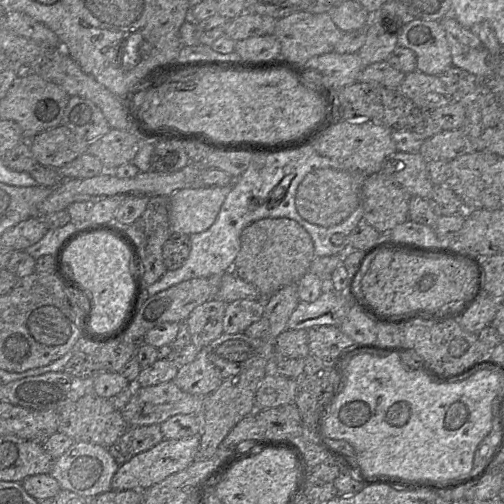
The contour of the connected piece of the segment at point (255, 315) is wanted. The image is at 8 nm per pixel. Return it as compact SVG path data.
M236 300L228 303L223 320L223 333L244 333L263 316L264 300Z

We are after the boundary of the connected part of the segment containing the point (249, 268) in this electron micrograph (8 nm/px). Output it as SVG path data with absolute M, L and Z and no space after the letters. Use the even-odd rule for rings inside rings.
M263 218L250 223L242 231L240 250L230 271L254 285L262 299L287 285L296 285L308 271L320 278L330 278L343 260L344 255L316 257L311 235L297 221L290 218Z

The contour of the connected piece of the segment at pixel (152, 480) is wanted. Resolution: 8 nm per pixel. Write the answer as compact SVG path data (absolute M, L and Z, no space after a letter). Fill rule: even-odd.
M199 436L183 439L163 439L153 448L139 453L124 464L120 464L112 478L113 490L146 490L170 475L186 469L198 458Z

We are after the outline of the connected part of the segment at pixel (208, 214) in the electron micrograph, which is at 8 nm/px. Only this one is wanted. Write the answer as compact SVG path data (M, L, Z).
M230 186L184 188L170 199L172 233L193 235L209 229L215 222Z

